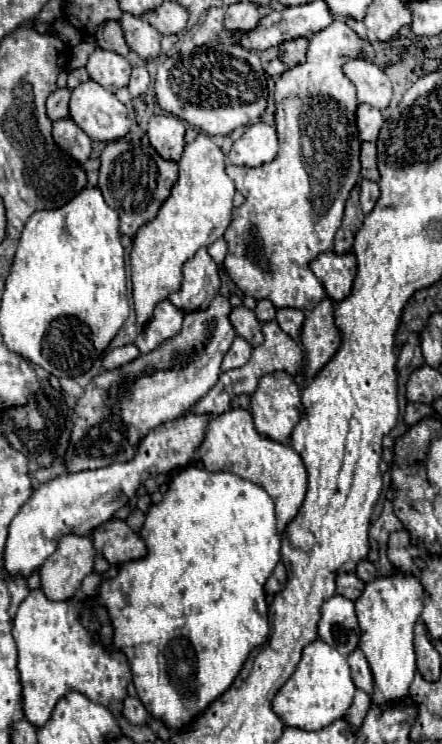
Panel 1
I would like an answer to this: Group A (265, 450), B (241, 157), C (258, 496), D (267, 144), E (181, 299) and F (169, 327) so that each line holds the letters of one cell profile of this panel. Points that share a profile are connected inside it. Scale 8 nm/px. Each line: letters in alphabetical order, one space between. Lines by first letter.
A
B D
C
E
F

